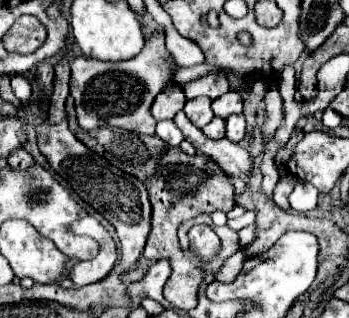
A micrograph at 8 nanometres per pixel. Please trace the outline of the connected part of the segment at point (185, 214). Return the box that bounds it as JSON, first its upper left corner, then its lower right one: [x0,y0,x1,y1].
[143,146,235,270]

